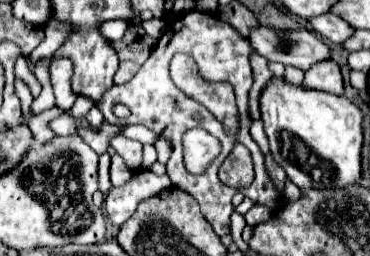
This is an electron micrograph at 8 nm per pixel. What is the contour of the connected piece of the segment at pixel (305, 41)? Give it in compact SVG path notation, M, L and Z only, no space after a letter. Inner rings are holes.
M257 25L249 31L249 43L267 61L295 65L303 71L317 61L329 59L329 47L307 29L283 31L269 25Z

